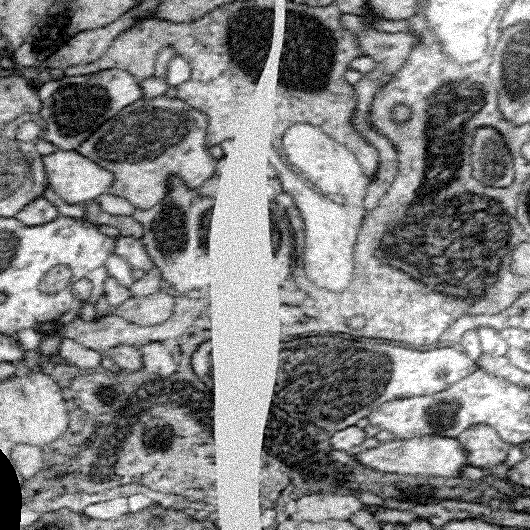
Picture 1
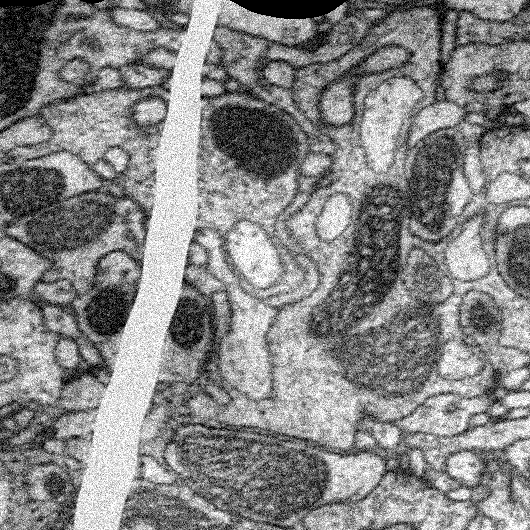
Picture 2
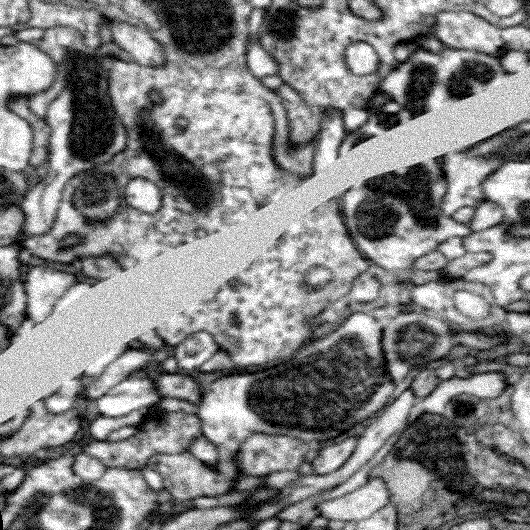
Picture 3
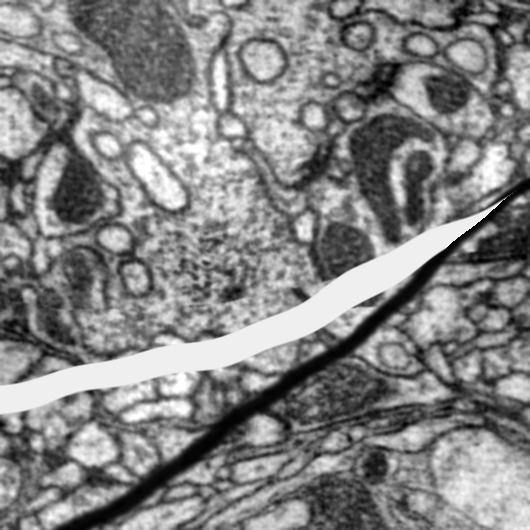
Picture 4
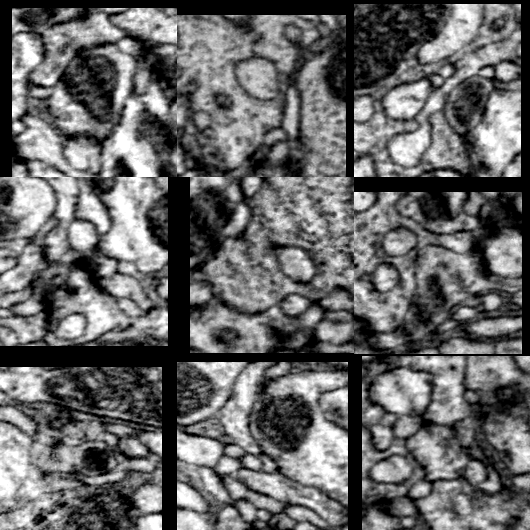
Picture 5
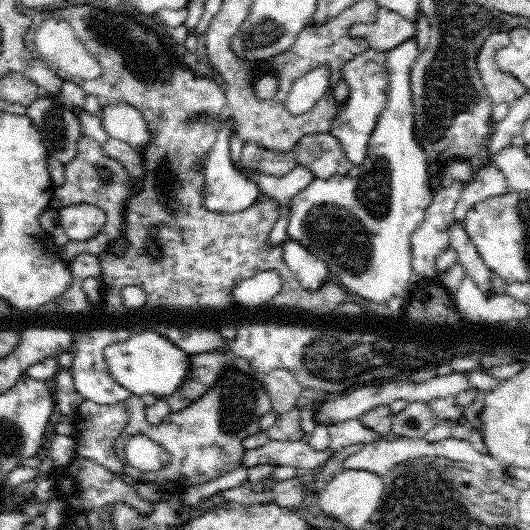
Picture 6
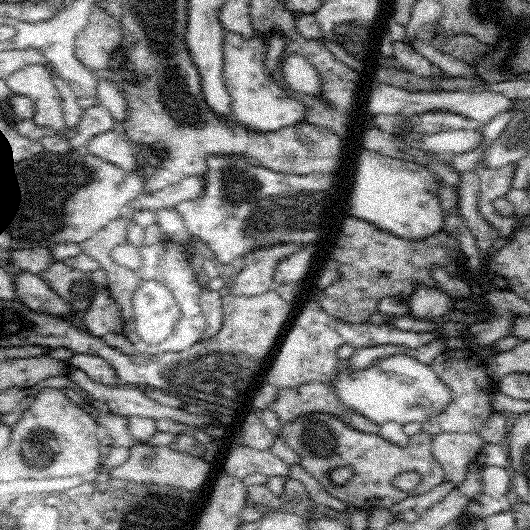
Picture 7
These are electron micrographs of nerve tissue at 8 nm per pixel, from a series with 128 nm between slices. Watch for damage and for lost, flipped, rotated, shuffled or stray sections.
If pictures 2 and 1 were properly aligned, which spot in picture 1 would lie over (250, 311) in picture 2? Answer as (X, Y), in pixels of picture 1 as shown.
(324, 213)

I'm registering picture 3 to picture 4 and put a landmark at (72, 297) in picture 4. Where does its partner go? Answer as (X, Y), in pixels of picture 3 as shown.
(85, 225)

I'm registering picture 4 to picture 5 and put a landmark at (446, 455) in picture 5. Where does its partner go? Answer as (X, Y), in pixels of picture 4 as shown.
(66, 511)

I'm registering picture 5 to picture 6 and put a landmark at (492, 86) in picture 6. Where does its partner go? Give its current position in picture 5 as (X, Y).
(49, 76)

